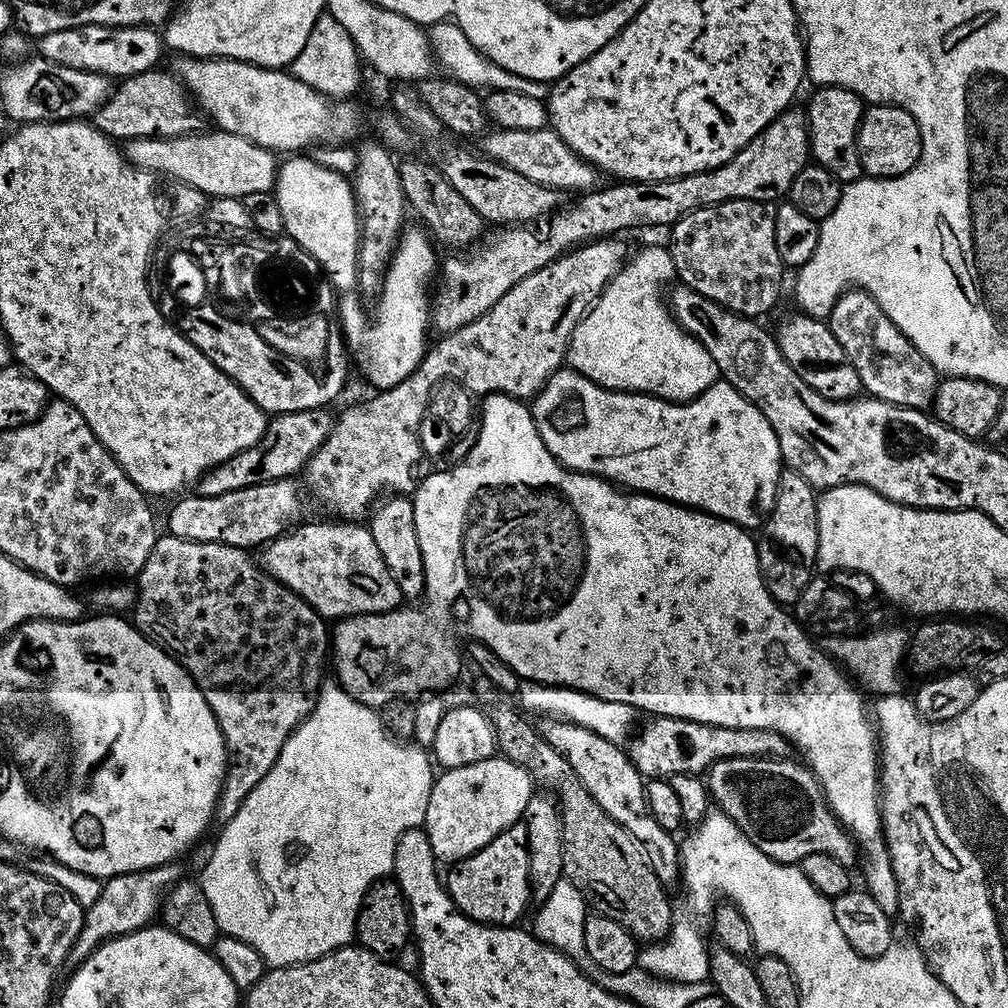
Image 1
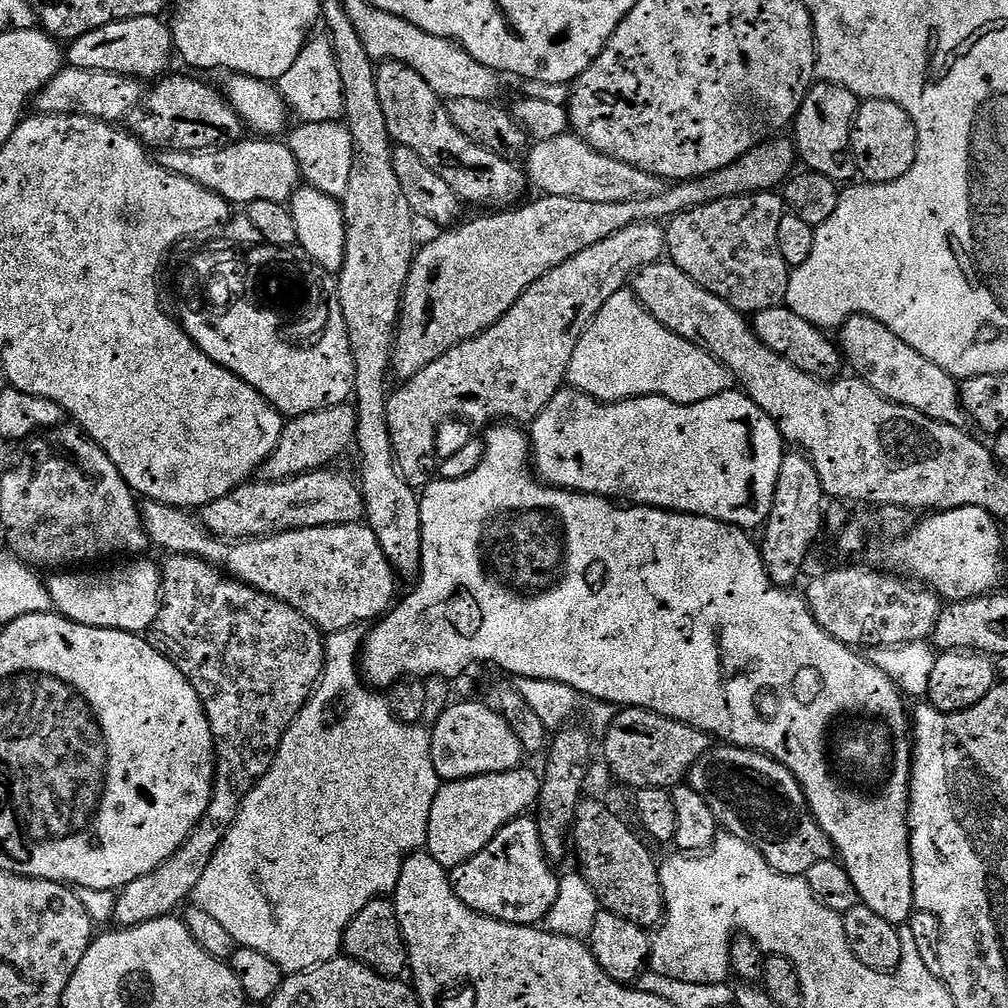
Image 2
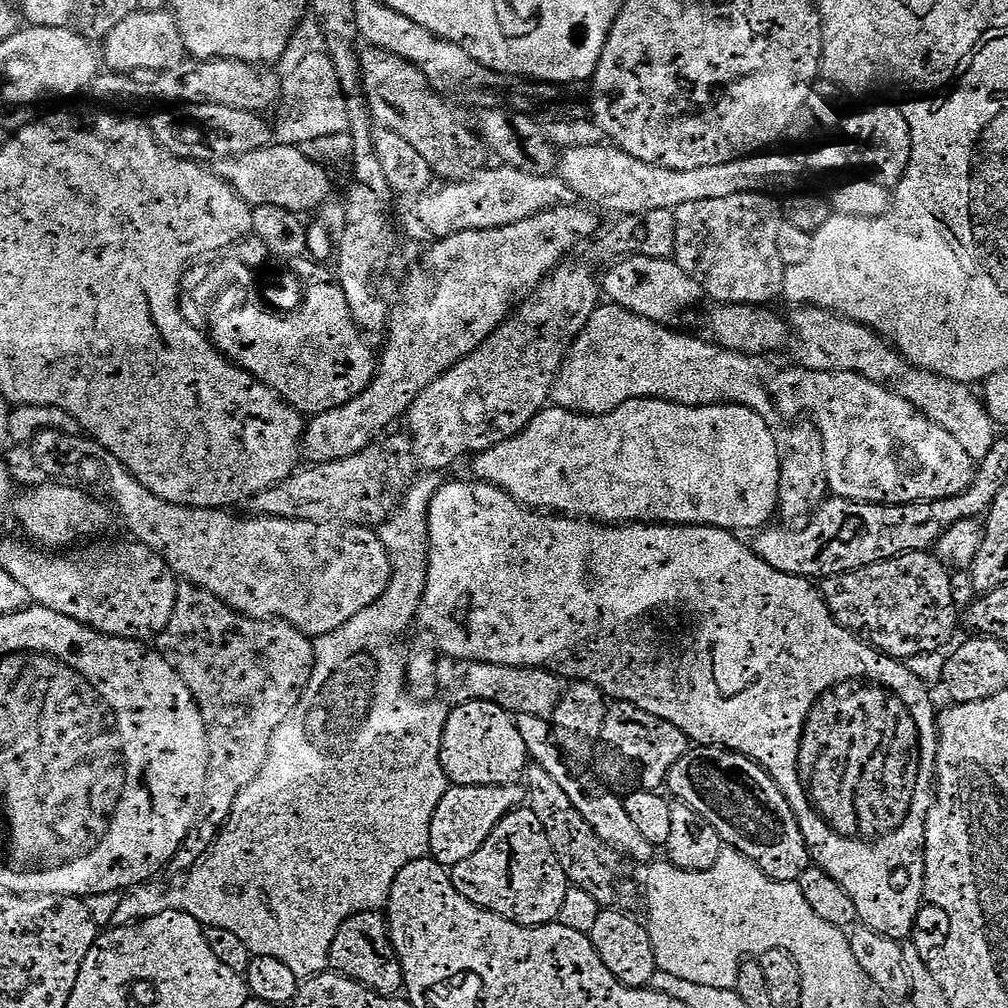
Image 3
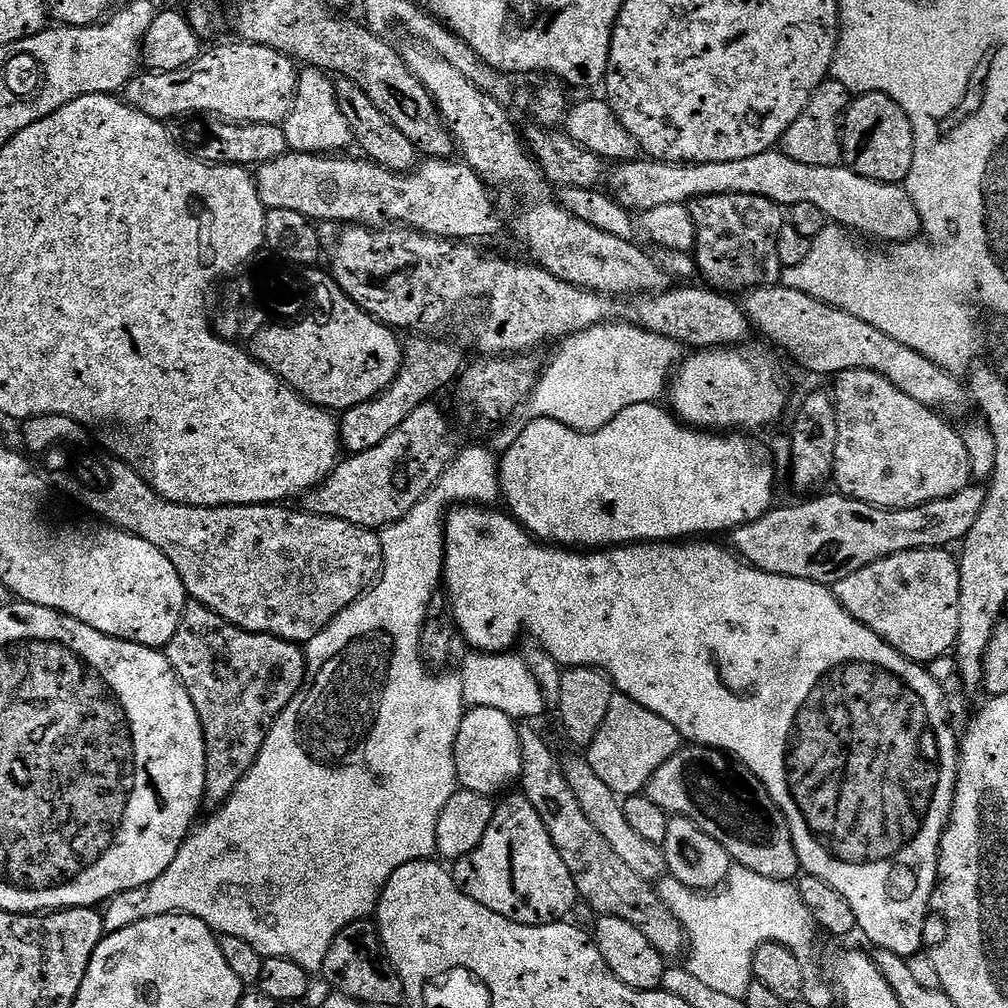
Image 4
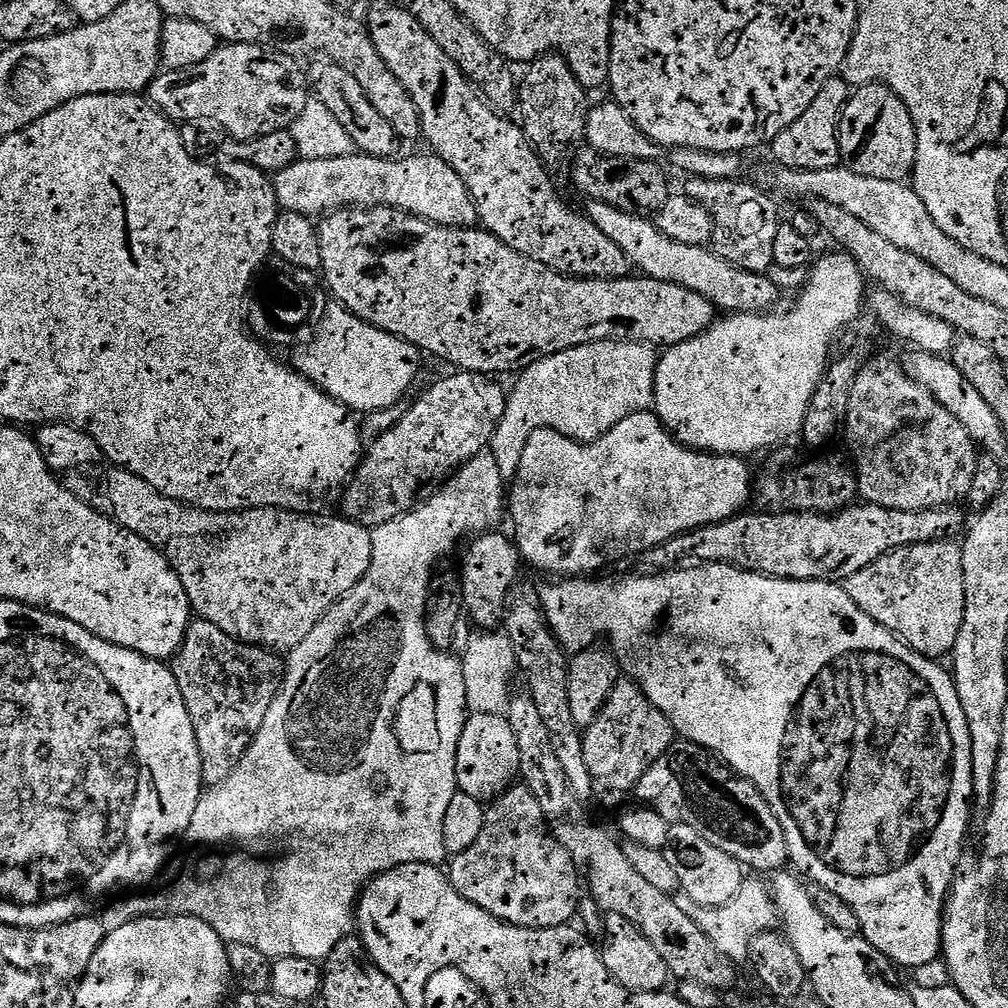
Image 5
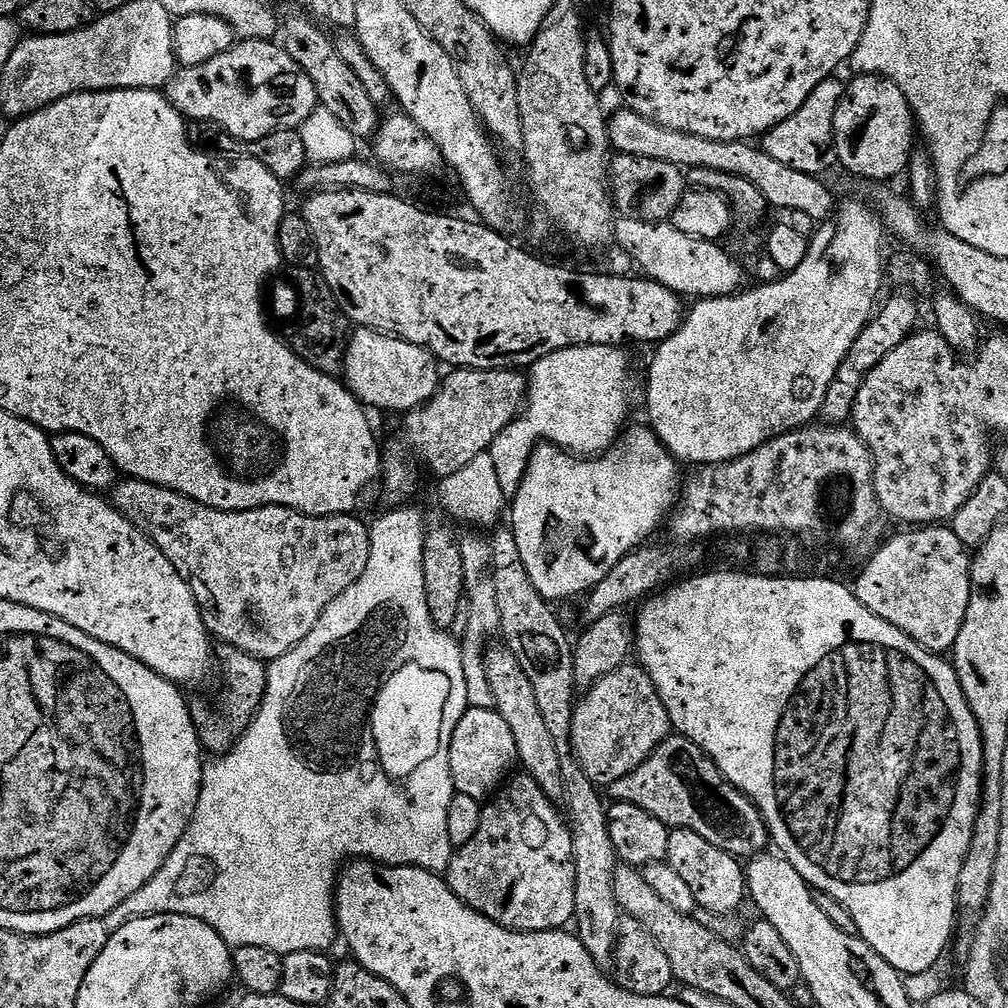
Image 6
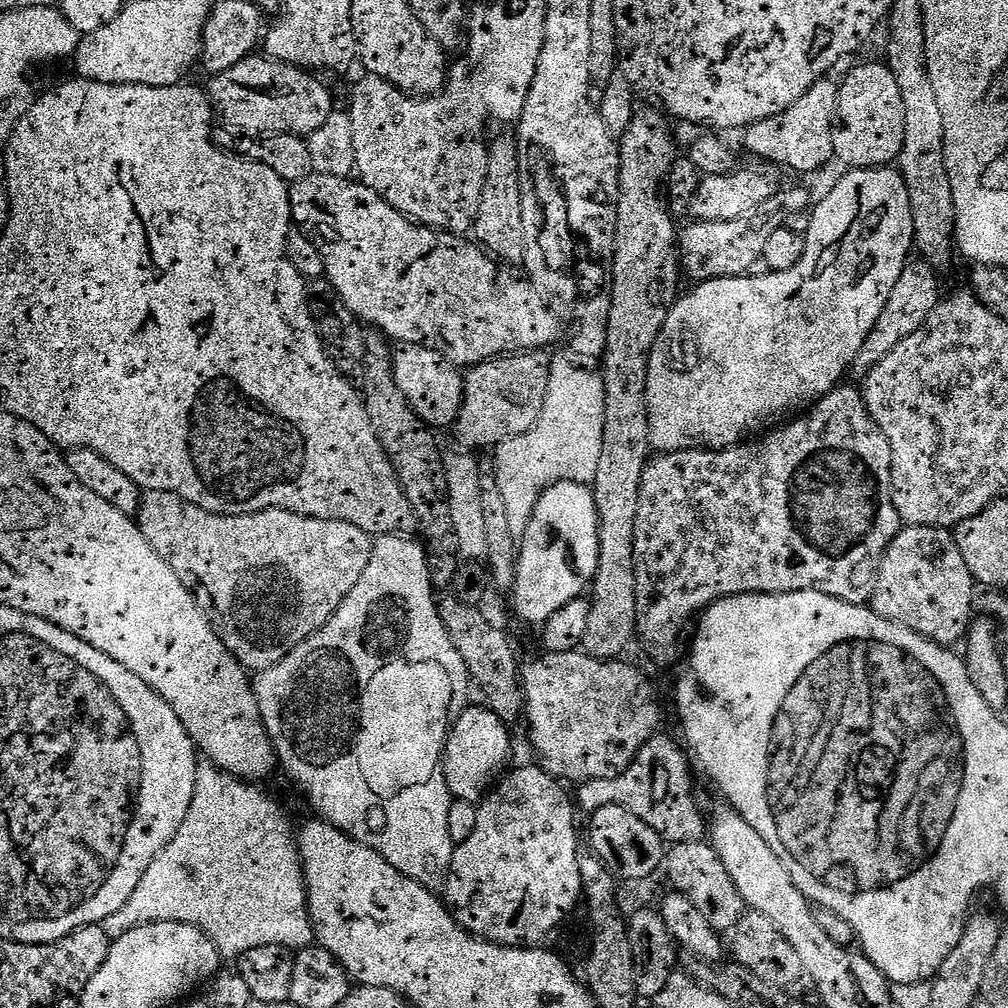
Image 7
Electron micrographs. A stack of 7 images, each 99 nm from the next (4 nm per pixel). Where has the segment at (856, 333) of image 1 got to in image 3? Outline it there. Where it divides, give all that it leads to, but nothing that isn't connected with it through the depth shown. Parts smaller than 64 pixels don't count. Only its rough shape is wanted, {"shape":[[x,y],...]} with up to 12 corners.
{"shape":[[923,366],[900,396],[984,460],[998,426],[973,385]]}

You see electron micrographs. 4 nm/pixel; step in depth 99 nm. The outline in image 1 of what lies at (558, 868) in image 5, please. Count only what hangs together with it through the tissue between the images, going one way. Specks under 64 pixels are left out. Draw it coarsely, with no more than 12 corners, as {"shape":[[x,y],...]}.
{"shape":[[521,822],[447,873],[463,916],[516,926],[530,905]]}

